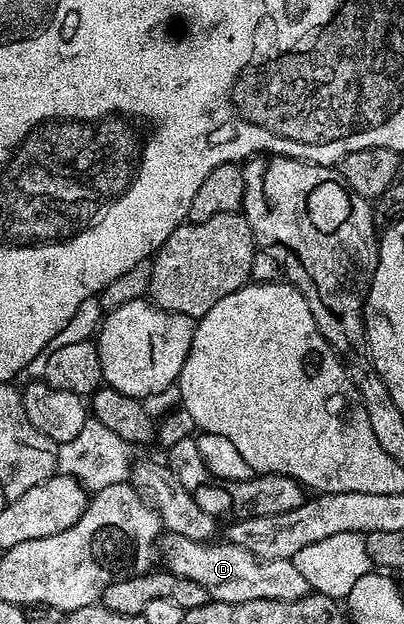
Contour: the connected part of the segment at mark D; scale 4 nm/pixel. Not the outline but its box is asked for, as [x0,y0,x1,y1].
[161,535,309,604]

